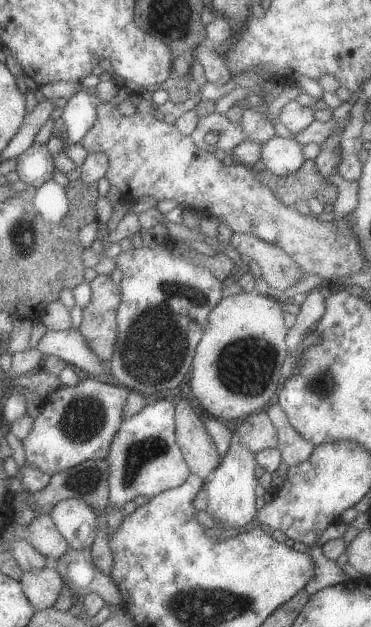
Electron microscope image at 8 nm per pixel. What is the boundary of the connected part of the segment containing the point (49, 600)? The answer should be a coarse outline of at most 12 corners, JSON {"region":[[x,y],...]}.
{"region":[[59,571],[22,572],[23,594],[35,611],[53,607],[63,586]]}

